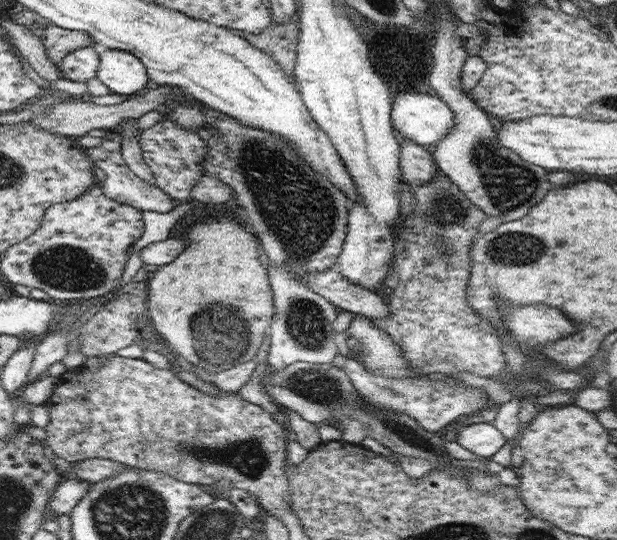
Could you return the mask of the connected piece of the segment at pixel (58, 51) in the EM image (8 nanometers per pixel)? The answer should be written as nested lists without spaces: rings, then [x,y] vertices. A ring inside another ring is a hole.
[[[49,21],[44,23],[46,24],[45,35],[42,37],[44,47],[48,59],[57,67],[62,65],[69,52],[87,46],[95,46],[95,41],[89,37],[89,33],[63,29]]]

